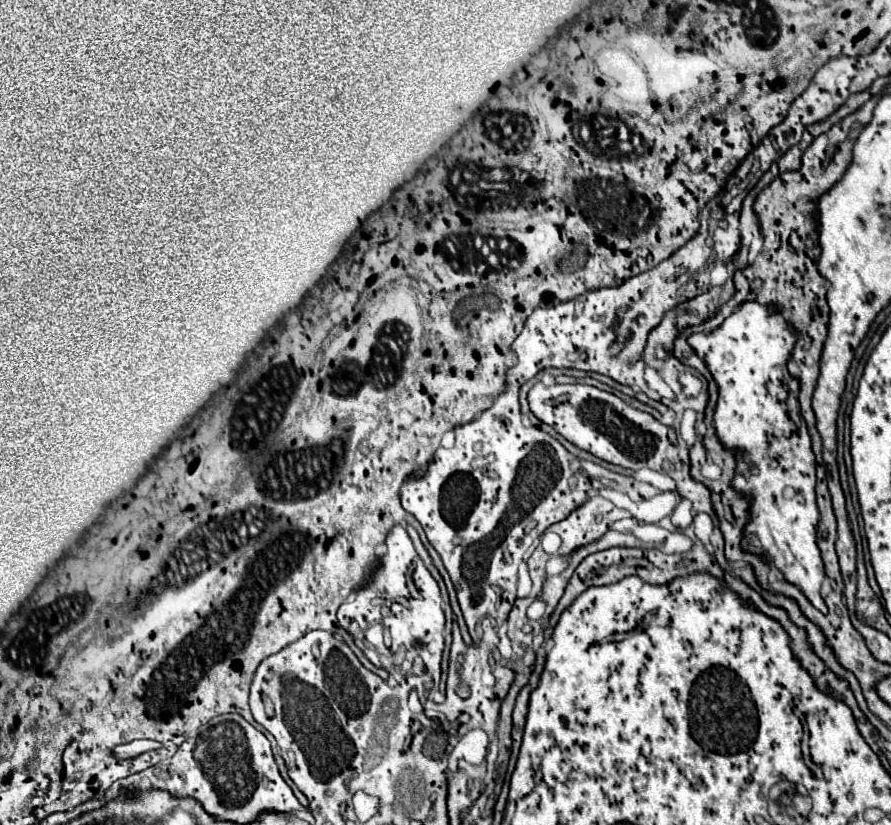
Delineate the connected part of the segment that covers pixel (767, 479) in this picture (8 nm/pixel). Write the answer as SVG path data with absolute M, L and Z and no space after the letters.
M744 303L740 311L732 313L716 331L710 335L694 333L688 337L692 349L702 357L714 375L720 397L714 413L714 425L720 441L726 447L740 449L738 451L738 469L746 469L746 459L752 459L760 469L754 477L740 477L736 475L734 485L744 495L752 497L752 521L748 523L746 531L756 535L760 547L764 549L768 561L776 569L782 571L784 579L794 583L802 589L802 593L812 601L816 609L824 613L824 601L820 597L820 585L824 579L824 563L820 557L820 549L816 545L816 527L818 527L818 507L814 497L816 473L812 465L812 449L810 449L810 435L806 429L804 419L798 413L798 419L792 419L788 413L788 401L796 399L798 381L788 377L786 361L792 355L792 345L796 343L796 333L784 321L782 313L772 307L764 307L760 303Z

